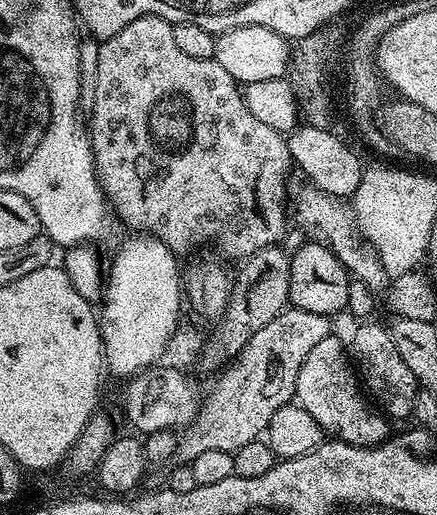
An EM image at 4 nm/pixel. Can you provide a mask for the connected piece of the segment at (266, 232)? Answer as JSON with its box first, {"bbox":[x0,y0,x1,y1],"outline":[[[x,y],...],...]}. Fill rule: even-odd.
{"bbox":[89,16,293,260],"outline":[[[145,16],[133,20],[117,36],[106,39],[100,45],[97,56],[97,84],[95,85],[95,103],[89,108],[91,114],[91,126],[89,125],[89,137],[91,139],[91,151],[95,157],[95,174],[103,189],[103,195],[113,211],[114,217],[119,218],[128,226],[128,231],[141,234],[151,234],[157,240],[161,240],[176,256],[191,254],[202,246],[216,246],[222,257],[239,258],[245,260],[251,254],[255,254],[261,248],[276,245],[289,230],[289,190],[287,194],[287,177],[293,173],[293,163],[290,150],[287,147],[287,138],[277,133],[269,124],[261,124],[243,99],[240,83],[235,81],[221,64],[217,64],[214,58],[209,60],[196,60],[195,57],[180,52],[173,40],[171,31],[172,23],[157,16]]]}

